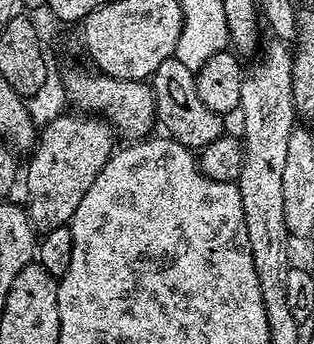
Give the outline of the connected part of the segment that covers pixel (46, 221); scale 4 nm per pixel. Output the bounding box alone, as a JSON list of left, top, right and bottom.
[25,111,116,233]

